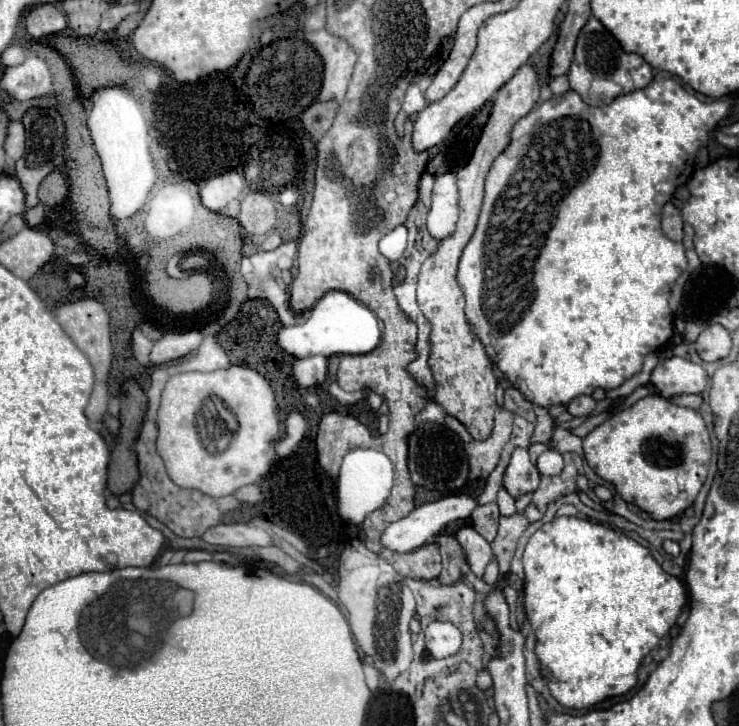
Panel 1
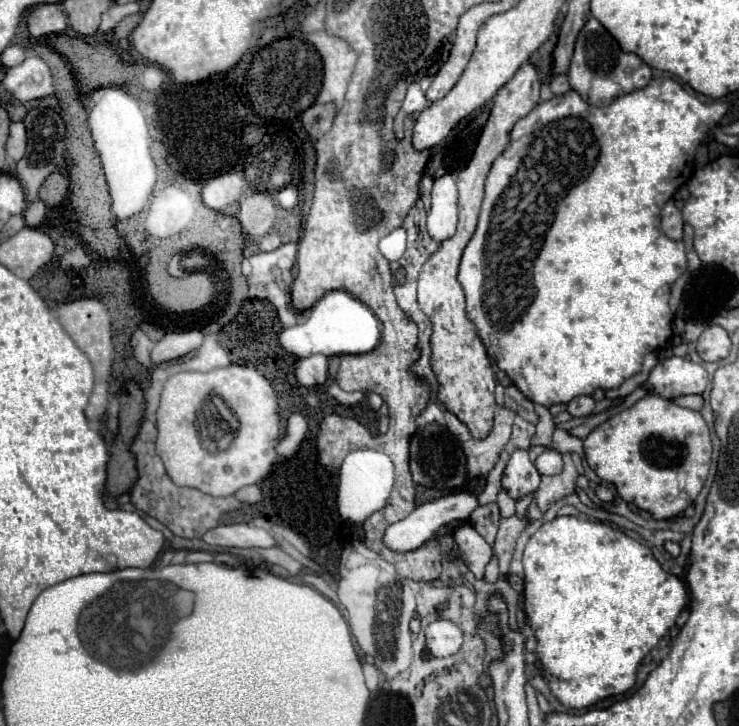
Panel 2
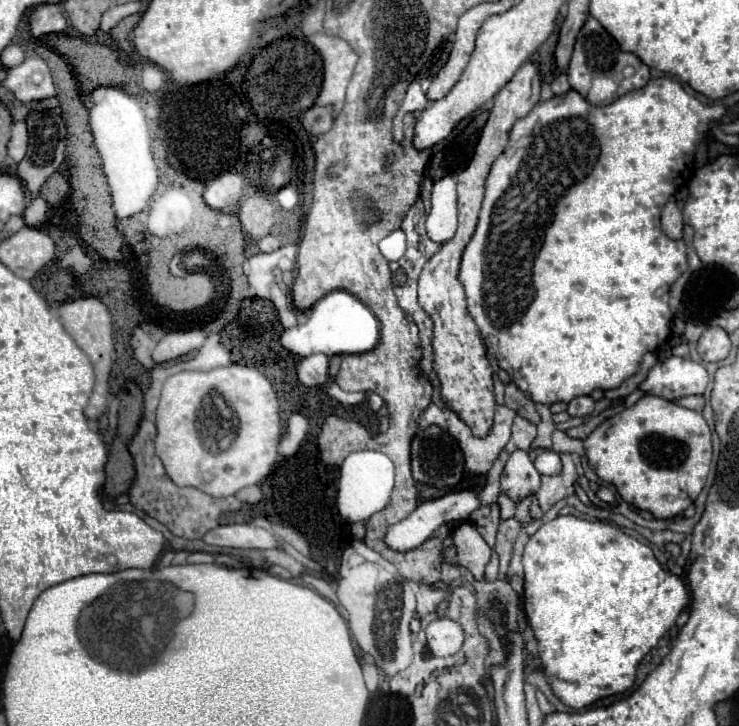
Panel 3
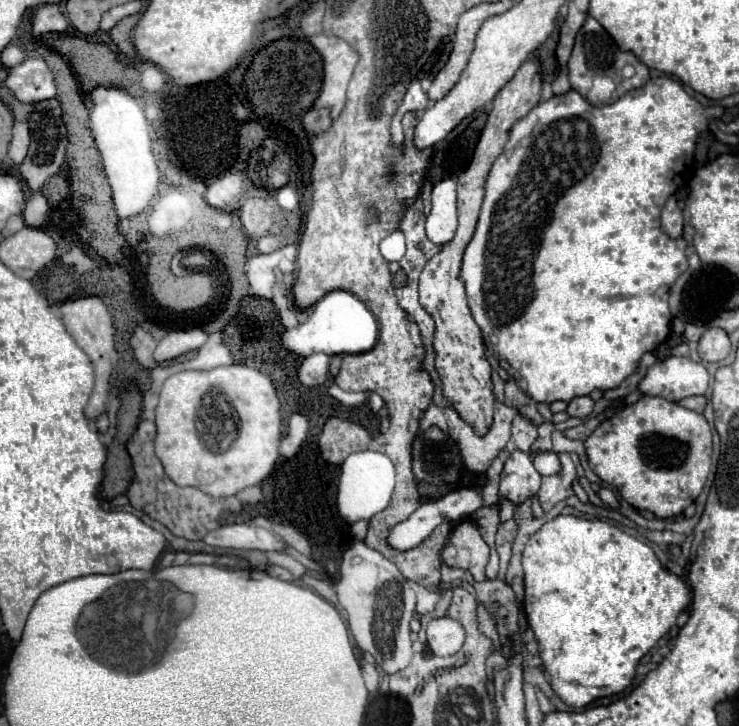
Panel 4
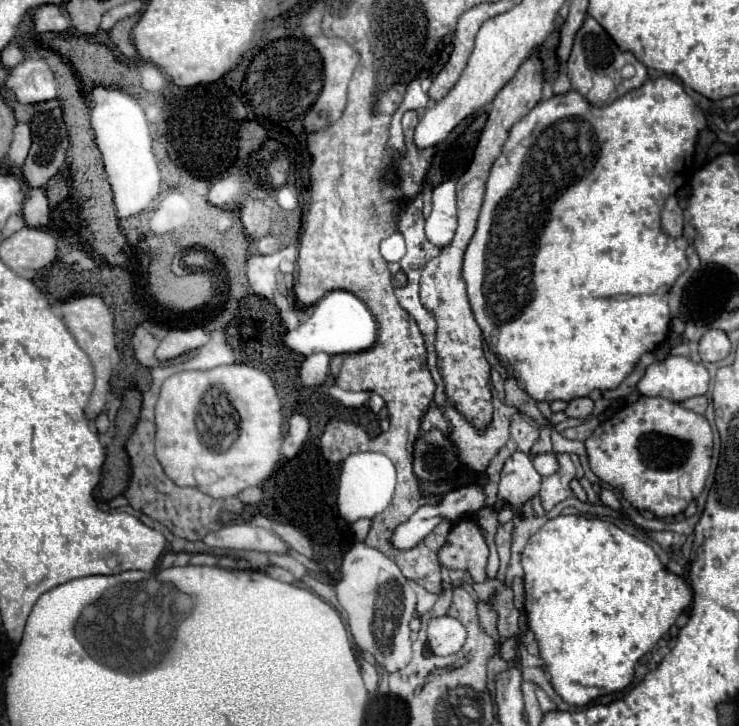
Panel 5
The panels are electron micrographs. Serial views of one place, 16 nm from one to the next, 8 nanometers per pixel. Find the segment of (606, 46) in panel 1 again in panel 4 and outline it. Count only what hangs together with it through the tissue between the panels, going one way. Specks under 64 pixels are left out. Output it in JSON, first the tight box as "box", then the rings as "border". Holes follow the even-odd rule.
{"box":[568,16,650,96],"border":[[[590,16],[590,18],[584,22],[582,30],[578,32],[578,36],[576,36],[574,52],[572,52],[572,58],[570,58],[570,62],[568,62],[568,78],[570,78],[572,88],[574,88],[576,92],[582,92],[582,96],[586,96],[586,92],[588,92],[590,86],[592,86],[592,78],[594,78],[594,76],[608,76],[608,78],[612,78],[612,80],[620,86],[618,92],[630,92],[630,90],[634,90],[634,88],[644,86],[644,84],[648,82],[648,78],[650,78],[650,72],[648,72],[648,66],[642,64],[632,52],[622,52],[622,50],[618,48],[618,44],[614,42],[614,38]],[[626,64],[630,64],[630,66],[636,68],[636,74],[634,74],[632,78],[622,78],[622,74],[620,74]]]}

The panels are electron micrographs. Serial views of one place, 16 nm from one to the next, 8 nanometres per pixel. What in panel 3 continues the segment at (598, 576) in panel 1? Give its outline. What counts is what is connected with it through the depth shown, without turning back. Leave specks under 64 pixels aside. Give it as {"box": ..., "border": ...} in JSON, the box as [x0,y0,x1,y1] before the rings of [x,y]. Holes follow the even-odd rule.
{"box":[522,516,690,708],"border":[[[556,516],[530,536],[522,564],[524,610],[538,640],[542,672],[554,696],[570,708],[586,708],[600,698],[632,688],[638,662],[658,644],[690,603],[686,583],[681,577],[662,570],[650,546],[600,520]]]}

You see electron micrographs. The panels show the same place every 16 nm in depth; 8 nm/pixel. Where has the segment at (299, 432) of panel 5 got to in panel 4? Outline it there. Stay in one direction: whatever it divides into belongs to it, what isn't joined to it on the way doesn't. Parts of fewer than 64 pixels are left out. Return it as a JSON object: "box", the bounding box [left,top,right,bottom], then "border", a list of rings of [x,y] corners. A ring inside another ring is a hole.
{"box":[280,414,308,458],"border":[[[292,414],[288,420],[288,432],[280,444],[280,454],[286,458],[292,458],[300,450],[306,434],[308,434],[306,418],[302,414]]]}

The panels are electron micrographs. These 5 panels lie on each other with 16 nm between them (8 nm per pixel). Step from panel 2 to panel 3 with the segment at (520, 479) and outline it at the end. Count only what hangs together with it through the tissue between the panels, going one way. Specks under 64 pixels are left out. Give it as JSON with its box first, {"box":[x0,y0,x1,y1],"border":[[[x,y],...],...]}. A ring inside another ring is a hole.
{"box":[502,450,540,502],"border":[[[514,450],[502,472],[502,492],[506,492],[514,502],[518,502],[528,494],[534,494],[538,488],[540,474],[528,458],[528,452]]]}

